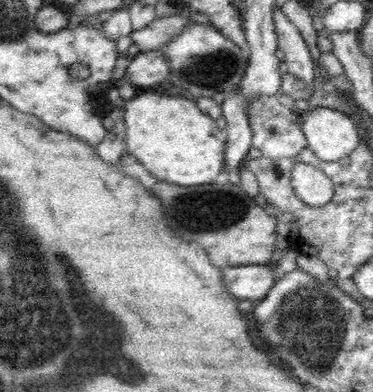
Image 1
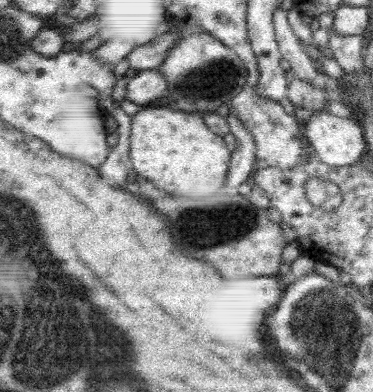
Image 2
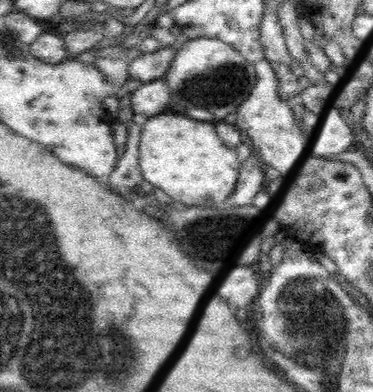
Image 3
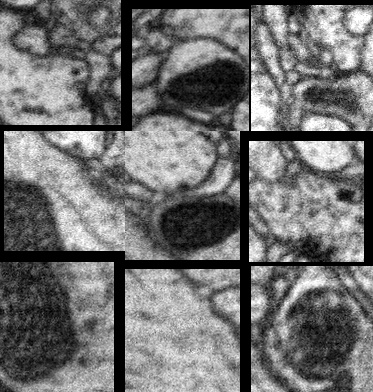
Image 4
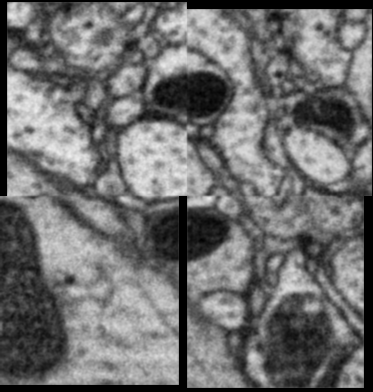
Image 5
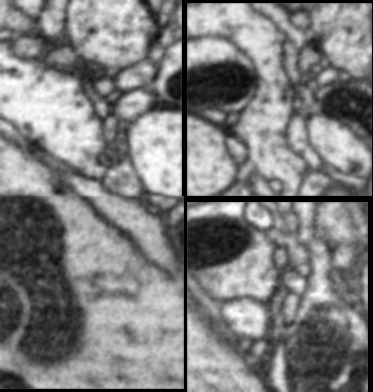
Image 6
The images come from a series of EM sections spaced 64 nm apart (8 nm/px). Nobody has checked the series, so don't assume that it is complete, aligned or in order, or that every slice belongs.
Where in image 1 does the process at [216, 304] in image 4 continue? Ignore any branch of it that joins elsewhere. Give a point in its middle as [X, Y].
[247, 283]

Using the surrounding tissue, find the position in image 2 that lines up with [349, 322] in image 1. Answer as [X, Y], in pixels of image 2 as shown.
[365, 328]

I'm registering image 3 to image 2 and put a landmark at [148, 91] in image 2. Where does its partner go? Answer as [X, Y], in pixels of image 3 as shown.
[160, 99]

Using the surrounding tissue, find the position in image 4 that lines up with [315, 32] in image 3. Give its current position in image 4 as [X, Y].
[304, 28]

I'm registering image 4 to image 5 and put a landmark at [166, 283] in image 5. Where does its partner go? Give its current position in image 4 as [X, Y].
[173, 283]

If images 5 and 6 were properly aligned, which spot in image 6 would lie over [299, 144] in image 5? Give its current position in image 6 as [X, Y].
[325, 136]

